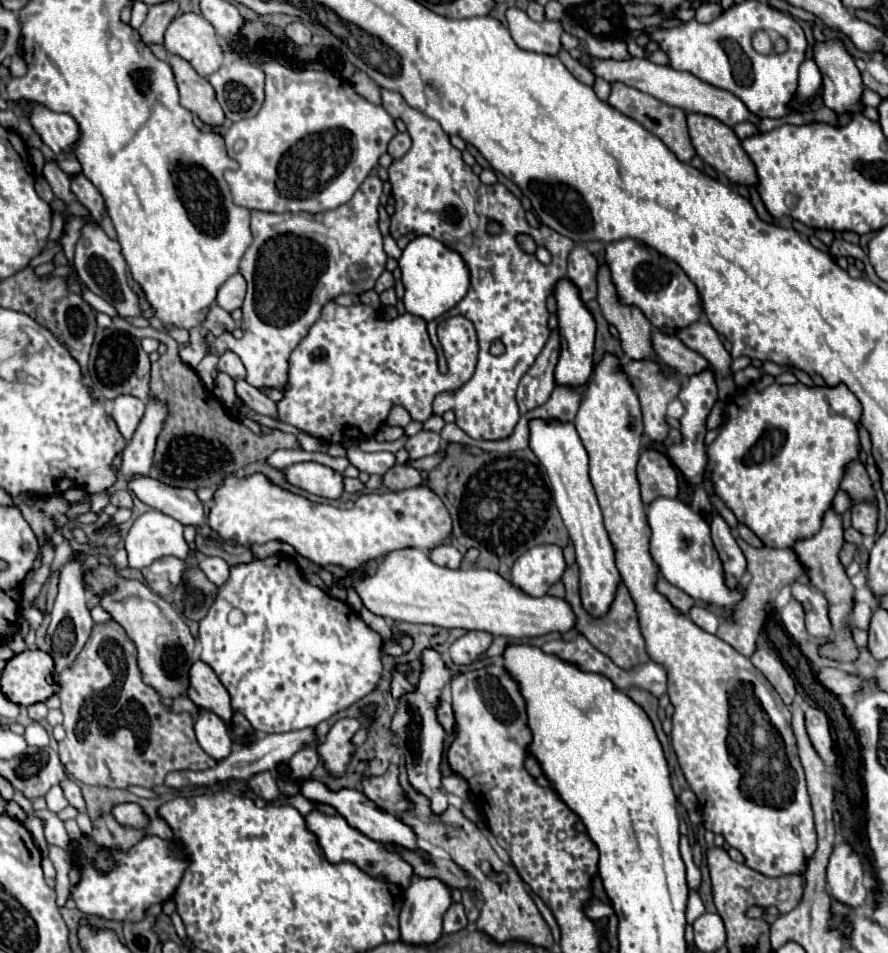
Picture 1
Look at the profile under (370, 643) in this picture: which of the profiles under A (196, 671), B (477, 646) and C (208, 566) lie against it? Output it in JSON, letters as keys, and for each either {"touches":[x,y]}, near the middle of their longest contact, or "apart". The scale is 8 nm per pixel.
{"A":{"touches":[218,680]},"B":"apart","C":{"touches":[227,578]}}

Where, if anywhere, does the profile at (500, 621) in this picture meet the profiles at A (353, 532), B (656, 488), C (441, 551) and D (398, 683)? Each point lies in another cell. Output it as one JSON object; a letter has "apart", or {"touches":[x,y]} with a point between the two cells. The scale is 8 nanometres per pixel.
{"A":{"touches":[403,548]},"B":"apart","C":{"touches":[438,564]},"D":"apart"}

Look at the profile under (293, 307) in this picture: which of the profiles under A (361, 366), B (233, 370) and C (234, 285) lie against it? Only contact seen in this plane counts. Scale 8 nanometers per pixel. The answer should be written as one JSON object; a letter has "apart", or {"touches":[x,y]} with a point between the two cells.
{"A":{"touches":[300,341]},"B":{"touches":[239,357]},"C":{"touches":[245,288]}}

